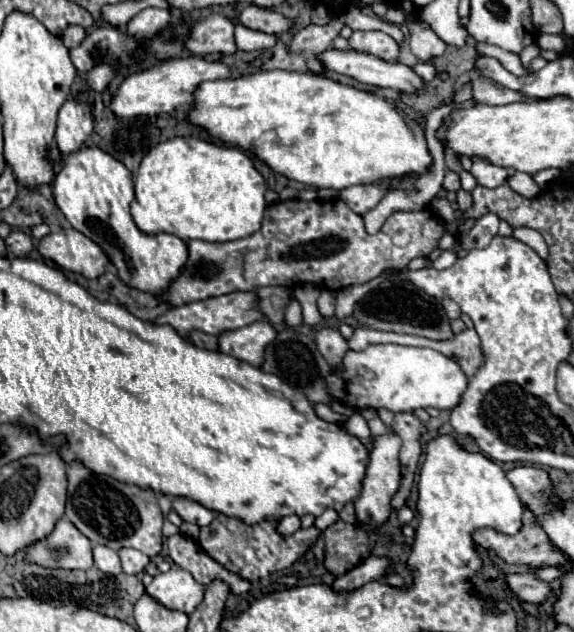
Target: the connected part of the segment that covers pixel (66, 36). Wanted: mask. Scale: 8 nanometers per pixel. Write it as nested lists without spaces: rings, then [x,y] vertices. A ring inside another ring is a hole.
[[[70,25],[70,27],[60,35],[62,43],[64,43],[68,49],[78,47],[78,45],[82,43],[82,39],[84,39],[84,37],[86,37],[86,31],[84,31],[82,27],[78,27],[78,25]]]

